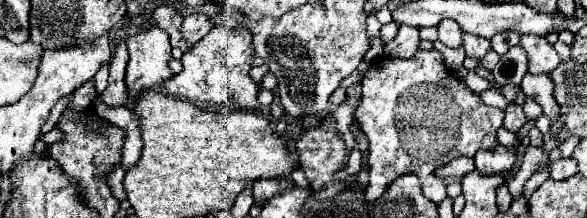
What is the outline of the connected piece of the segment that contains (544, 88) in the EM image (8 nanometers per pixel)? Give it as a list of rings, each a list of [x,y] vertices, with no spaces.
[[[525,75],[525,79],[521,81],[521,89],[525,95],[533,97],[543,107],[543,115],[547,115],[553,125],[559,117],[559,105],[553,99],[551,77],[549,75]]]

